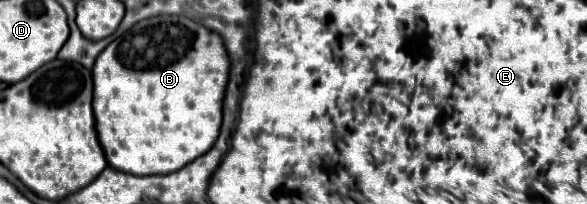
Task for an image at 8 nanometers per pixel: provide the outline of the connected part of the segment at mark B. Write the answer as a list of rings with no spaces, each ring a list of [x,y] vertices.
[[[154,16],[154,18],[148,18],[148,20],[142,20],[140,30],[134,28],[134,30],[126,32],[124,36],[116,38],[114,42],[110,42],[100,52],[100,56],[96,58],[96,64],[92,68],[92,78],[94,78],[92,108],[94,108],[94,118],[96,118],[98,140],[100,140],[102,148],[104,148],[108,164],[114,170],[136,174],[136,176],[170,174],[170,172],[176,172],[176,170],[184,168],[186,164],[190,164],[198,156],[206,154],[212,148],[214,140],[218,138],[218,130],[220,130],[220,124],[222,124],[222,98],[224,98],[224,88],[226,88],[226,80],[228,80],[228,68],[230,68],[230,62],[228,62],[228,54],[224,50],[222,38],[216,32],[204,28],[202,24],[198,24],[198,22],[194,22],[194,20],[186,18],[186,16]]]

